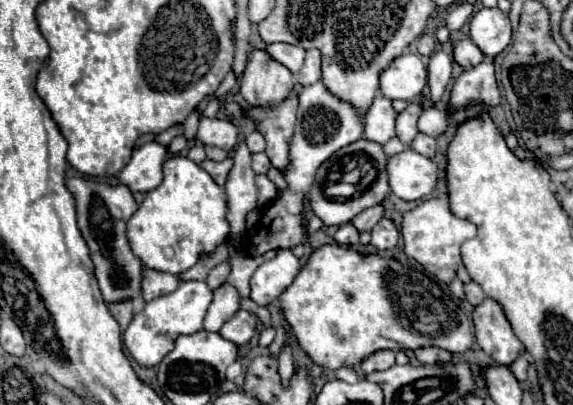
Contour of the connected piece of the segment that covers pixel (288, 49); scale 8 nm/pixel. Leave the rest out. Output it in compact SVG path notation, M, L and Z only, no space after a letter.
M269 44L267 52L281 64L285 64L291 72L301 70L303 60L305 60L305 50L301 46L293 44Z

